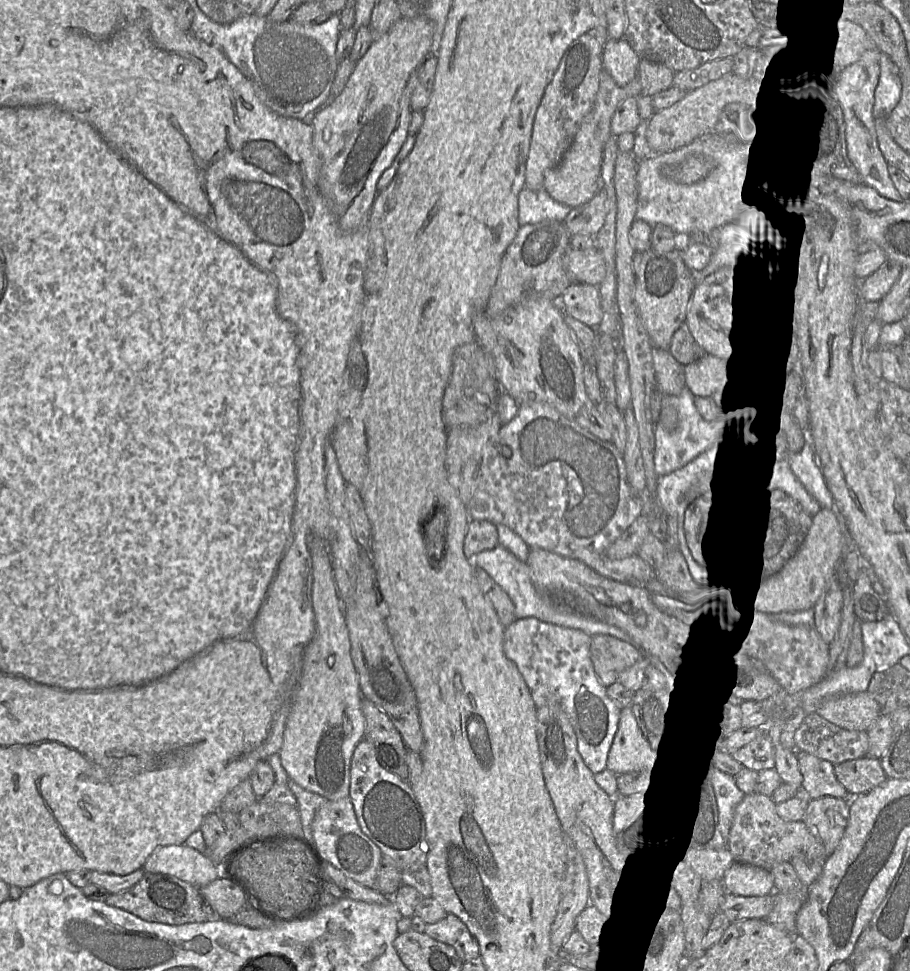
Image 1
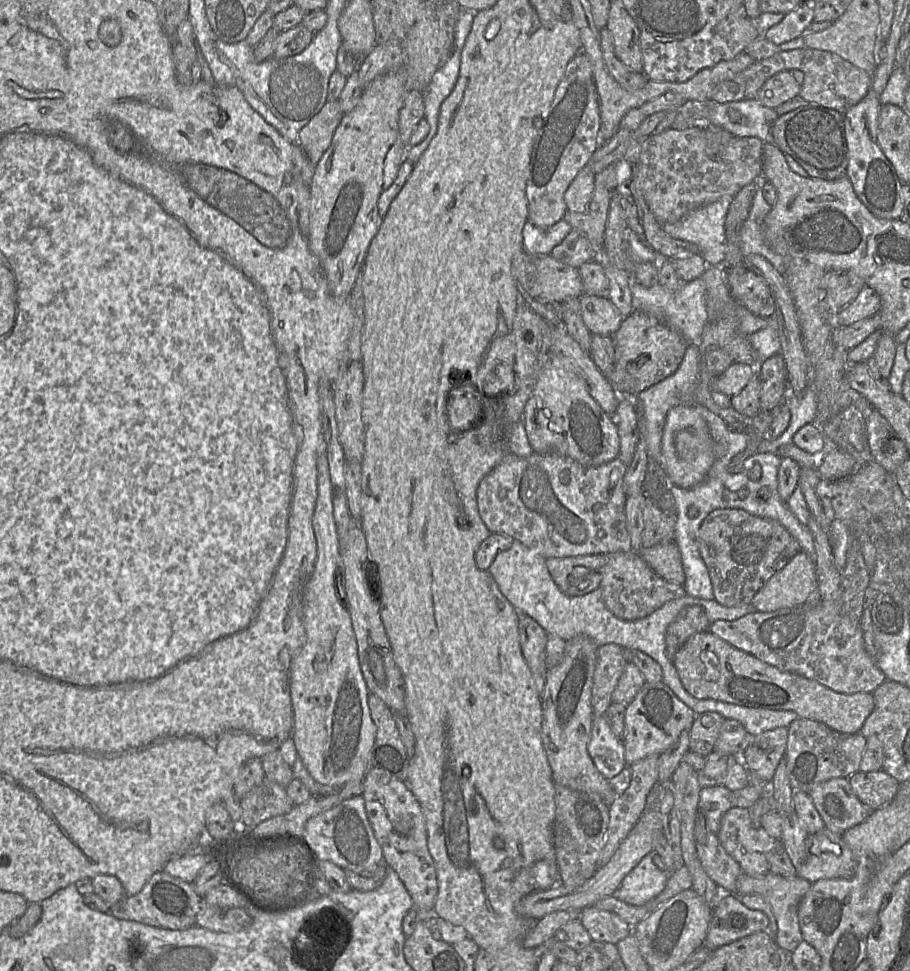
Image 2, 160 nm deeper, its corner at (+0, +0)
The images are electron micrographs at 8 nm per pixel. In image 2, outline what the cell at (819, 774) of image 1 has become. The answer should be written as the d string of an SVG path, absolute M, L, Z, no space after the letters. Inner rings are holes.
M848 778L822 782L809 795L825 827L837 834L862 823L872 812L854 794Z

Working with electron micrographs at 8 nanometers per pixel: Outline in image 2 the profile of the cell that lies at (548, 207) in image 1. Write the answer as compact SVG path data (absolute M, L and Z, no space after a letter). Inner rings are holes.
M564 218L546 229L527 220L522 230L524 250L531 258L550 255L553 248L559 245L571 230Z

